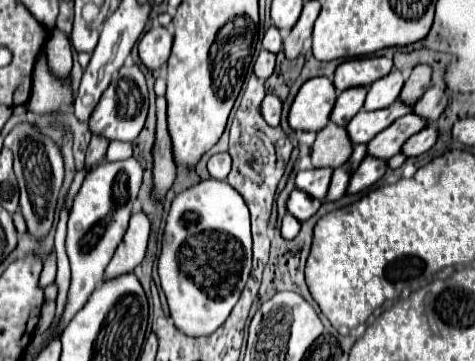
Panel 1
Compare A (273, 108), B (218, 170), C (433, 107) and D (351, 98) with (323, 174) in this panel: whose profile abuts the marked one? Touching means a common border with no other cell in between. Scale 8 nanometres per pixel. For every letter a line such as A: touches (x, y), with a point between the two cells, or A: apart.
A: apart
B: apart
C: apart
D: apart

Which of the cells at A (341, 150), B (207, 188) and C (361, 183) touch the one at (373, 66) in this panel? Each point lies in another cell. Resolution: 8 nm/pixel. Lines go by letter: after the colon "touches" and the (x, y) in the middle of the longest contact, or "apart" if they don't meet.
A: apart
B: apart
C: apart

